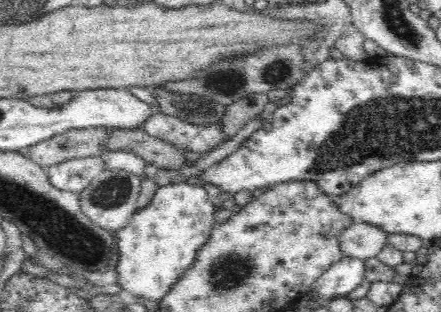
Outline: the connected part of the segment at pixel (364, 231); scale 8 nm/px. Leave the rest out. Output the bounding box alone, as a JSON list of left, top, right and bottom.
[339,224,387,261]

